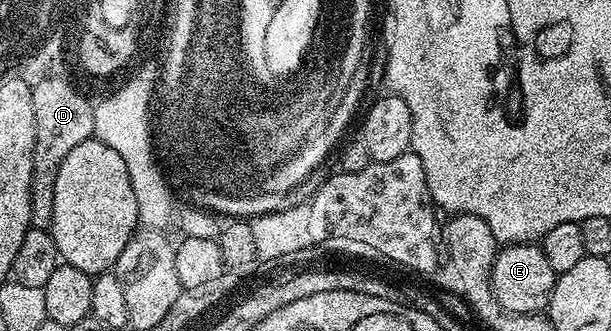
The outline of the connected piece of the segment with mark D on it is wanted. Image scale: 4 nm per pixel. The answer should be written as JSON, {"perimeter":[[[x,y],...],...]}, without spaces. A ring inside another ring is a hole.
{"perimeter":[[[67,78],[62,82],[44,82],[32,86],[33,125],[35,126],[35,152],[33,153],[33,173],[31,174],[31,226],[48,230],[53,217],[53,189],[61,161],[95,134],[94,106],[86,94],[83,95]]]}

